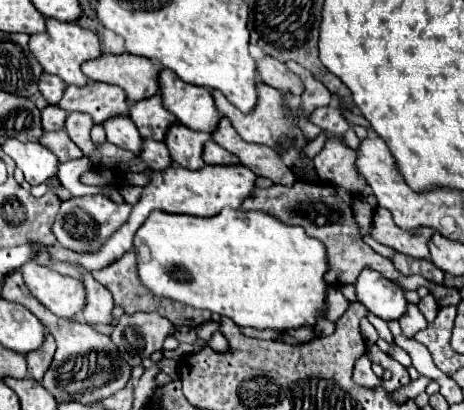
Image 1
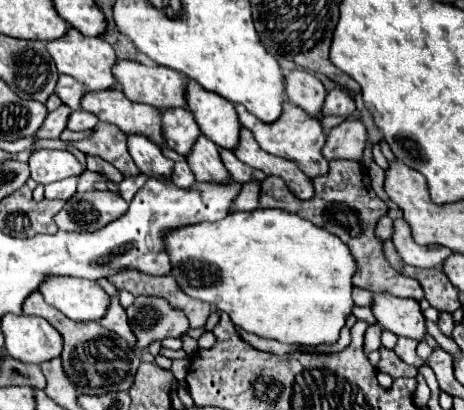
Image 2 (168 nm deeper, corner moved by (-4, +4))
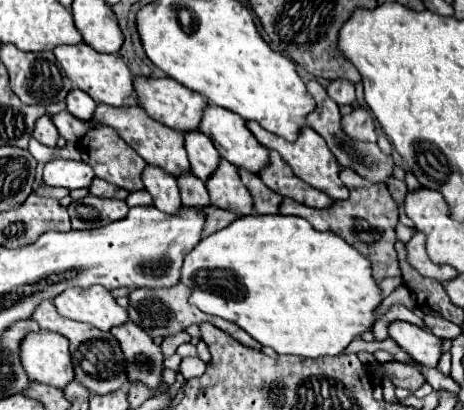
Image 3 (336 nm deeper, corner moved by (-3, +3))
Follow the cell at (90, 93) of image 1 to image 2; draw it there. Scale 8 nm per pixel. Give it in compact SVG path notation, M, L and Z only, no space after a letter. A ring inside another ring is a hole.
M108 88L108 92L86 92L80 100L80 108L96 114L102 122L116 124L124 134L144 134L164 146L160 134L160 110L128 100L120 88Z

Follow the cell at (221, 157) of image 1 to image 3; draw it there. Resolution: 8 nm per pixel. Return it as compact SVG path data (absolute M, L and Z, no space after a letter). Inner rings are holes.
M239 169L239 175L241 175L241 181L245 183L245 187L253 195L255 213L259 213L259 215L279 215L279 205L283 203L283 197L279 193L271 191L267 185L263 185L263 181L257 175L253 175L249 171L243 171L243 169Z

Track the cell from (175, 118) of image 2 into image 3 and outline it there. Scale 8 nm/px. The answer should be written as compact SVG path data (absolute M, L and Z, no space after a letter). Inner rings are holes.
M185 133L185 149L189 153L193 175L201 181L207 181L207 177L215 173L221 161L221 155L211 143L211 139L203 133Z

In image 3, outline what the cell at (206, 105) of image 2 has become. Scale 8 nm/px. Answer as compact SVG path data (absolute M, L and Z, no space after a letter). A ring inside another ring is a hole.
M209 105L205 109L205 115L203 115L203 121L201 121L201 127L199 129L201 129L201 133L205 133L213 141L213 145L217 147L217 151L221 153L221 157L227 159L227 161L231 161L235 167L259 175L269 165L269 149L263 147L255 139L255 135L247 129L245 121L239 115L223 109L223 107Z

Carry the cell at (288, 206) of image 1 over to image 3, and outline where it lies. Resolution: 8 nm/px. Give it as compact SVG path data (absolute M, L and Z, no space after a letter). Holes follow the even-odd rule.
M343 169L341 175L353 175L351 195L347 201L335 201L335 205L329 209L311 209L305 205L297 205L291 199L285 199L281 205L281 213L305 217L317 231L331 231L331 233L343 237L351 247L355 247L359 253L363 253L371 261L373 277L377 281L381 281L385 277L397 277L401 273L399 265L397 265L397 253L395 253L397 203L393 201L393 197L389 195L385 185L373 185L351 169Z

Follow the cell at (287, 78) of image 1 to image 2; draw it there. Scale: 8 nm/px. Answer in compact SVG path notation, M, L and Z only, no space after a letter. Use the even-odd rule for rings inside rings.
M292 70L284 76L286 96L292 104L306 110L310 116L322 114L322 102L326 98L324 84L306 70Z

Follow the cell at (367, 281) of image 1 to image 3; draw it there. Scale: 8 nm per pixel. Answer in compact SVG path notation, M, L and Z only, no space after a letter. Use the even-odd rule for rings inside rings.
M395 321L389 327L391 339L419 365L423 367L437 367L443 351L441 339L427 333L421 327L415 327L405 321Z

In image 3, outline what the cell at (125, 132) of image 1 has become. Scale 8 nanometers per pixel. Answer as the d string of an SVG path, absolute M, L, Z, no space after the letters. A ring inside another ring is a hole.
M147 165L145 171L143 171L143 183L145 183L145 189L153 197L153 205L159 207L159 211L175 213L175 209L179 209L181 197L179 197L179 189L177 189L177 179L175 177L167 175L159 167Z

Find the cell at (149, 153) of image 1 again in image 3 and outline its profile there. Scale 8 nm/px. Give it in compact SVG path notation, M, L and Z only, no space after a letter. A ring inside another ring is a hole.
M181 175L177 179L177 185L179 185L179 191L181 191L183 205L191 205L193 209L207 209L207 207L211 207L207 187L195 175Z

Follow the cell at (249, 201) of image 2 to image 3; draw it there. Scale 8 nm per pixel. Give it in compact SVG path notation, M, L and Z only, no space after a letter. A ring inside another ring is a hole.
M219 207L211 209L211 213L207 215L207 225L203 225L203 237L209 237L211 233L227 227L227 225L229 225L231 221L235 221L235 219L237 219L235 213L229 213L229 211L219 209Z

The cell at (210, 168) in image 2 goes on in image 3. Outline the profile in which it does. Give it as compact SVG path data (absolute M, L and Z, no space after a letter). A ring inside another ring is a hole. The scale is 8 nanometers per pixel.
M221 159L217 171L207 179L207 191L211 195L211 203L219 209L229 209L241 217L253 213L251 193L241 183L237 167L225 159Z

